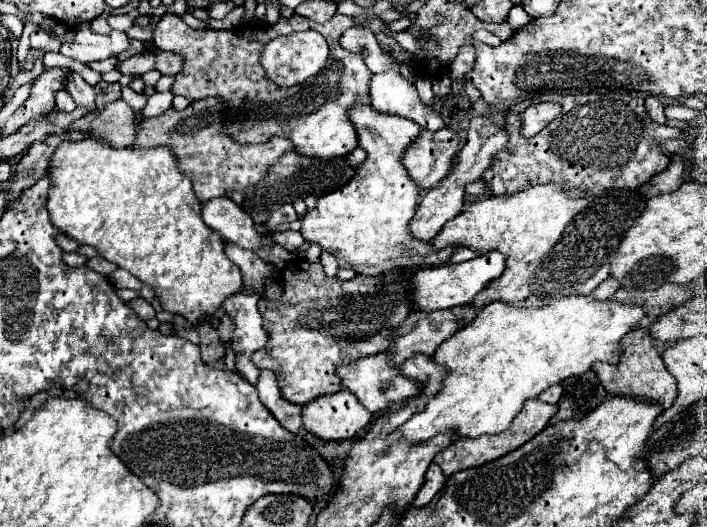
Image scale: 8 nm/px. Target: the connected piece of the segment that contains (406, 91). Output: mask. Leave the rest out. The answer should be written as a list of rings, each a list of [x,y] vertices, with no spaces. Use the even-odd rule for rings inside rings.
[[[388,70],[384,74],[374,74],[370,82],[372,94],[372,108],[376,112],[388,112],[392,116],[404,116],[414,120],[424,130],[440,130],[444,128],[444,121],[440,114],[432,112],[428,106],[422,104],[418,92],[412,82],[404,80],[398,70]]]

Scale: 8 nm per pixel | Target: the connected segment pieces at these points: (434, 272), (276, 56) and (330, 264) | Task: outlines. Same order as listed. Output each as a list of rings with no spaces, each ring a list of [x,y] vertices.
[[[494,250],[494,252],[482,254],[482,256],[474,258],[474,260],[462,262],[462,264],[442,264],[442,266],[420,268],[414,274],[412,294],[410,296],[412,296],[414,304],[416,304],[416,308],[426,310],[426,312],[446,310],[446,308],[470,304],[476,294],[480,294],[492,280],[502,276],[502,272],[506,268],[506,260],[508,260],[508,256]]]
[[[308,30],[308,32],[294,32],[290,36],[280,36],[274,38],[272,42],[266,44],[264,52],[262,52],[262,66],[268,74],[268,78],[278,84],[278,86],[294,86],[304,82],[306,78],[318,74],[328,58],[328,44],[324,40],[324,36],[320,36],[316,30]]]
[[[322,252],[320,264],[324,266],[324,272],[328,276],[336,276],[336,272],[338,272],[338,258],[332,252]]]

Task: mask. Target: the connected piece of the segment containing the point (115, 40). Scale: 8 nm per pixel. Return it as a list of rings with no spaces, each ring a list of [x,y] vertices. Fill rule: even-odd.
[[[84,22],[78,26],[78,34],[72,42],[62,44],[60,54],[68,58],[76,58],[84,64],[94,60],[104,60],[118,56],[130,48],[130,38],[126,32],[112,30],[110,34],[94,34],[90,32],[90,24]]]

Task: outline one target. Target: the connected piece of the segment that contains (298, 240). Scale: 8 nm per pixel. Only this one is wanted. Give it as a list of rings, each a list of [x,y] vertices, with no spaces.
[[[284,230],[284,232],[274,232],[272,234],[274,242],[284,246],[288,252],[294,252],[300,244],[304,244],[304,236],[300,236],[300,232],[296,230]]]

